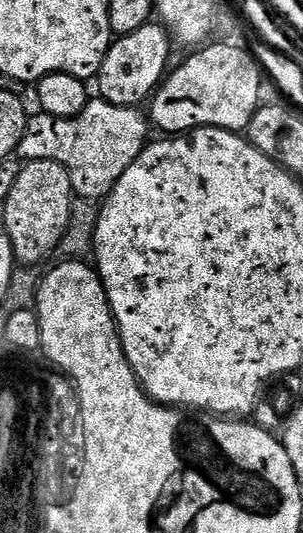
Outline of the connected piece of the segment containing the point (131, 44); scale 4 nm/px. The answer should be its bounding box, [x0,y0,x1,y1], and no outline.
[96,21,172,107]

